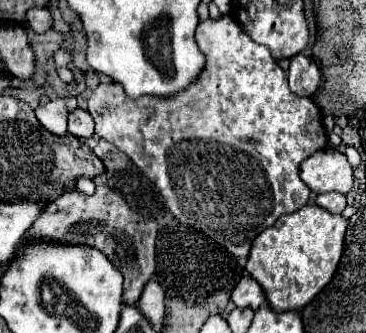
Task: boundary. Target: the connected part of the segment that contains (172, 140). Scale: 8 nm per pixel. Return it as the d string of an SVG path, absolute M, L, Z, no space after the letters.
M221 16L219 20L205 20L205 22L199 22L197 30L195 30L195 40L197 40L197 46L199 50L203 50L207 62L205 62L205 70L199 74L199 78L195 82L191 82L185 90L179 90L177 94L173 96L141 96L141 98L127 98L123 86L119 86L117 82L101 82L89 96L89 114L93 116L95 120L95 134L99 134L103 140L111 142L115 148L119 148L121 152L125 152L131 162L157 186L159 194L163 196L165 200L165 206L171 210L171 214L185 226L195 226L195 230L203 230L203 234L207 234L209 238L213 238L215 242L219 242L227 252L231 252L239 262L245 262L247 256L249 256L249 250L251 250L251 244L253 240L269 226L275 224L275 220L283 214L291 214L291 212L297 212L299 208L303 208L309 200L309 188L307 184L299 178L299 164L309 158L311 154L315 154L317 150L323 150L327 146L327 132L323 128L323 122L321 122L321 130L319 130L319 120L321 120L321 110L315 106L315 102L311 98L305 98L305 96L297 96L297 94L291 94L289 86L287 86L287 80L285 80L285 72L281 70L281 66L273 60L271 52L261 46L261 44L255 44L243 30L241 26L227 18L227 16Z

